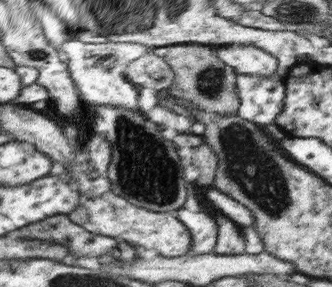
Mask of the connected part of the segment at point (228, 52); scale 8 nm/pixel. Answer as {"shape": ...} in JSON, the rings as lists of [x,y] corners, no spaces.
{"shape":[[[219,46],[215,48],[218,60],[235,68],[239,74],[249,76],[271,76],[275,72],[277,62],[269,54],[255,46]]]}

